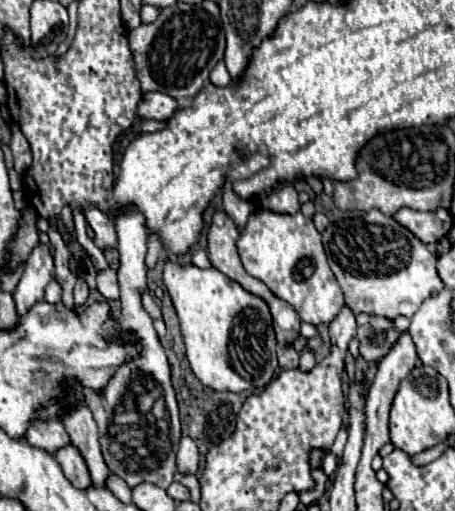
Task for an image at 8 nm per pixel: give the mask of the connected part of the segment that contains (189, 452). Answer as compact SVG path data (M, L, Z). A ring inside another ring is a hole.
M184 435L180 439L180 447L178 447L178 473L196 473L198 471L198 447L196 443Z

